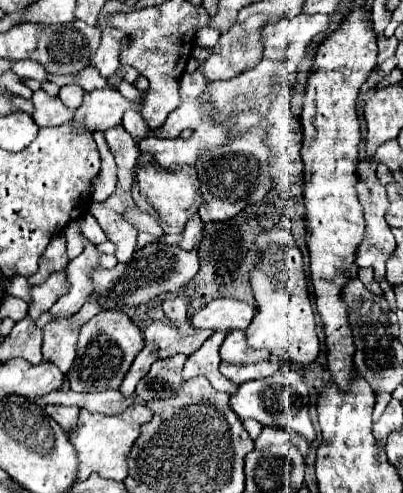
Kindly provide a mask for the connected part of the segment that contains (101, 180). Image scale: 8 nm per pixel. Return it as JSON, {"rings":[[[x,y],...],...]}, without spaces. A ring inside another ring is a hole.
{"rings":[[[94,132],[93,138],[97,144],[97,148],[101,157],[101,169],[98,176],[93,180],[93,192],[95,188],[101,192],[99,198],[95,200],[105,200],[116,188],[117,183],[117,166],[113,154],[111,153],[103,132]],[[105,188],[105,190],[103,190]]]}

